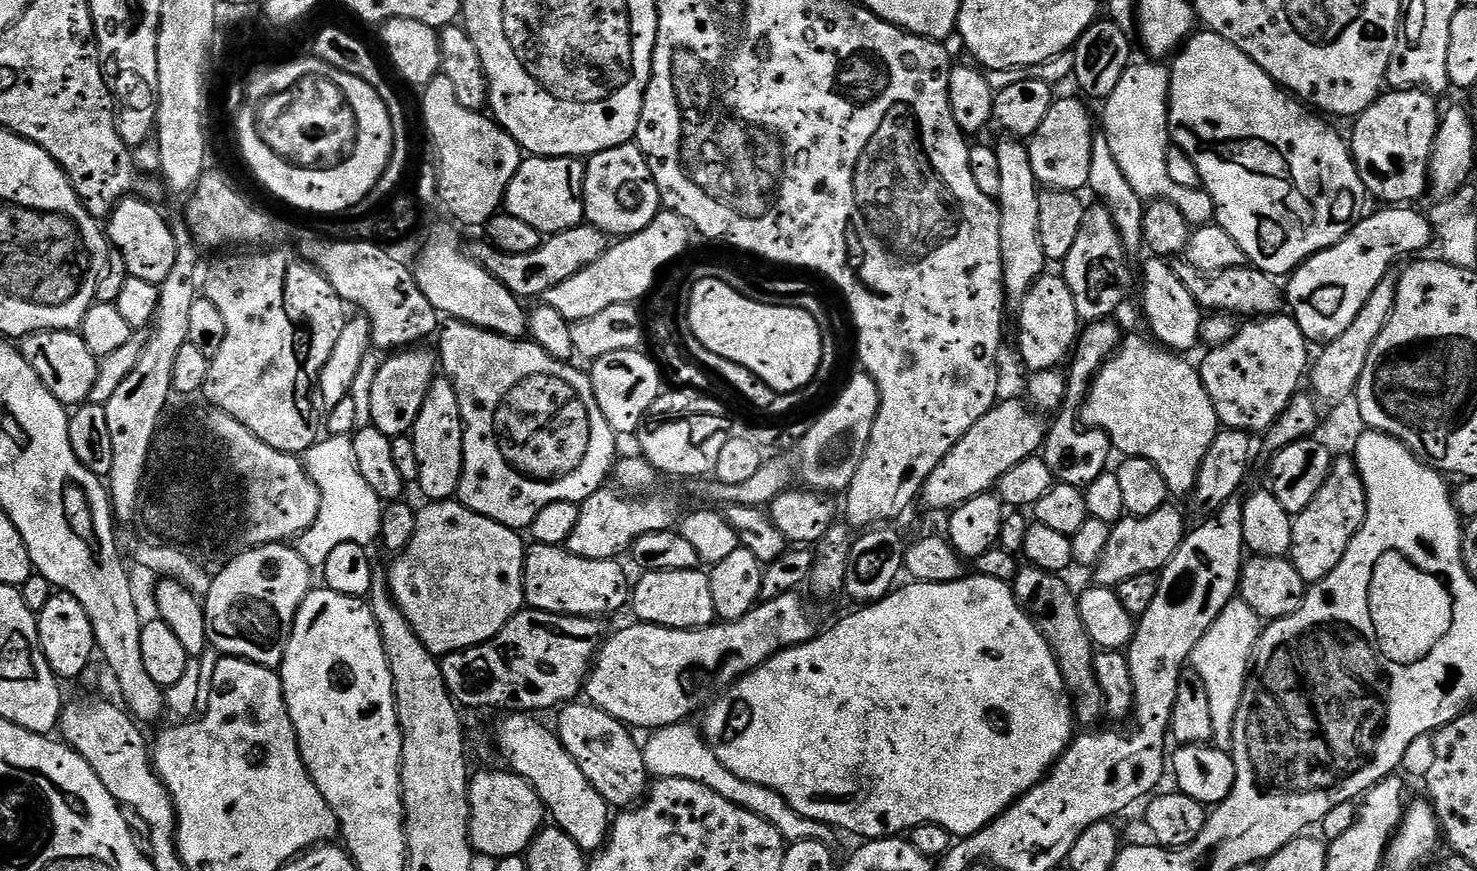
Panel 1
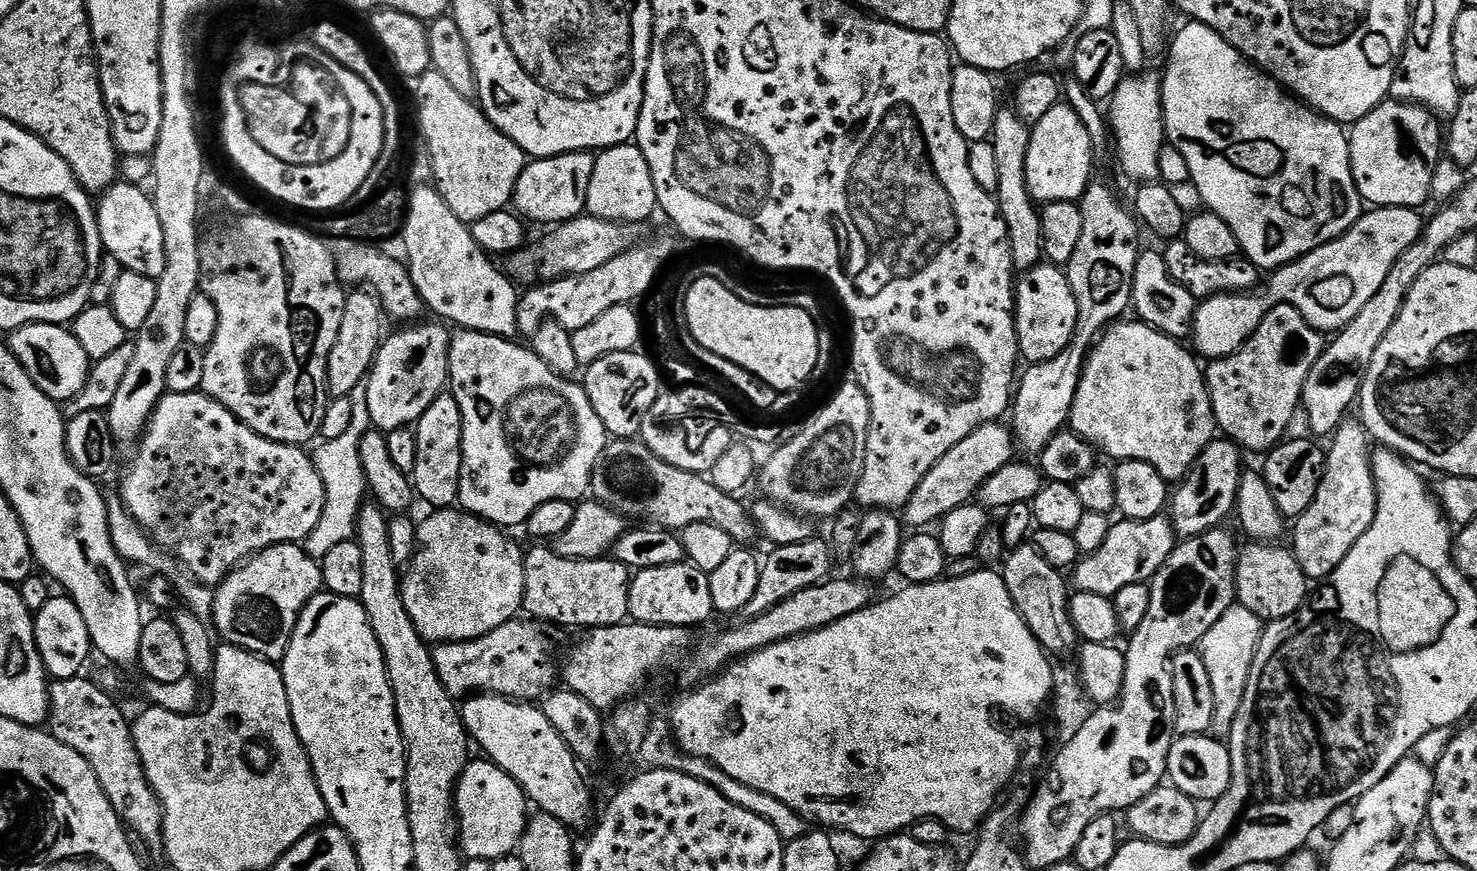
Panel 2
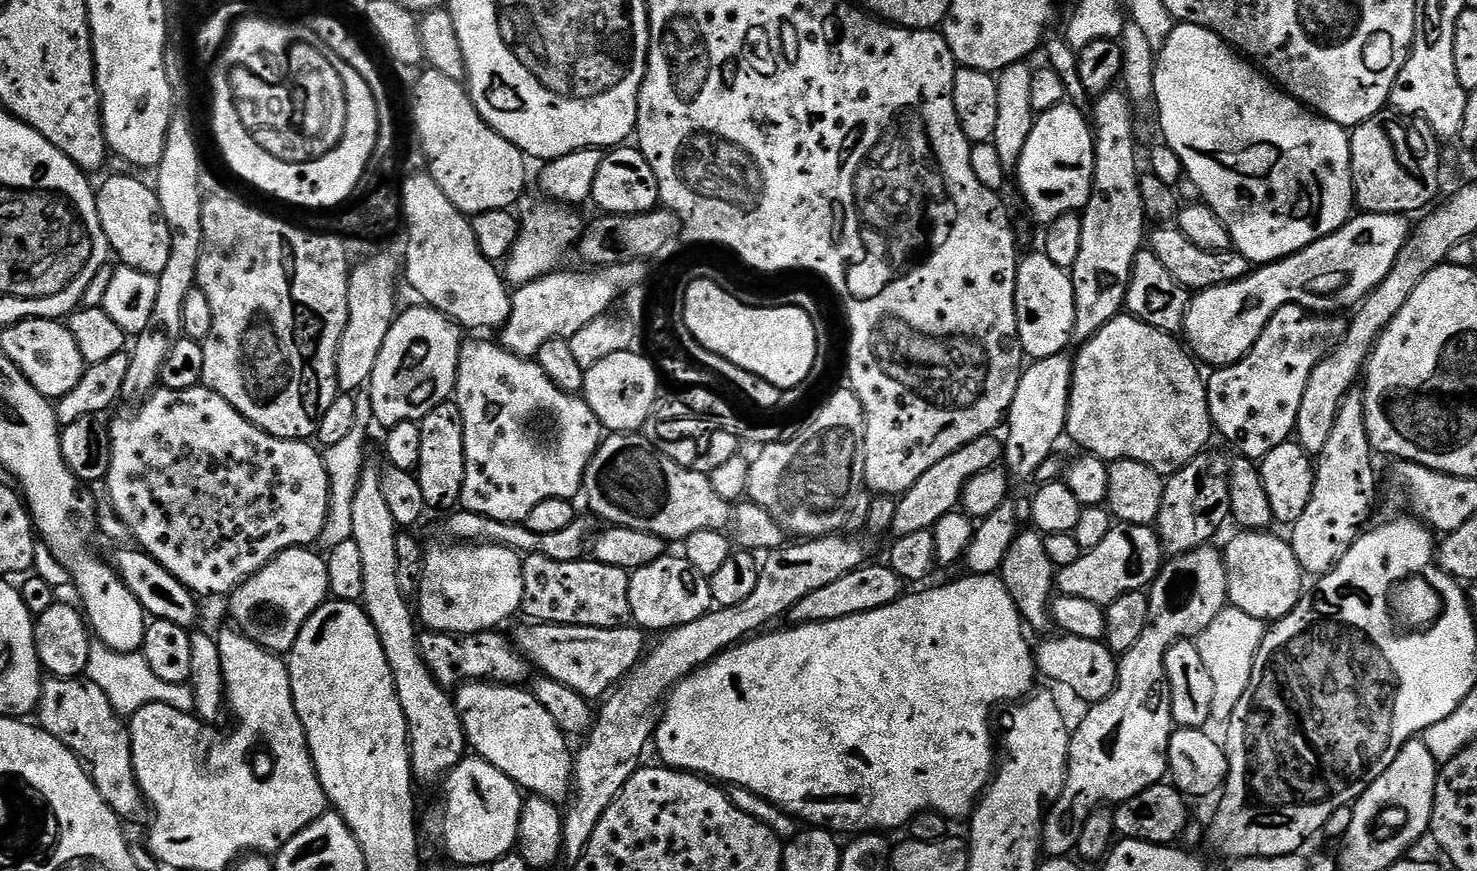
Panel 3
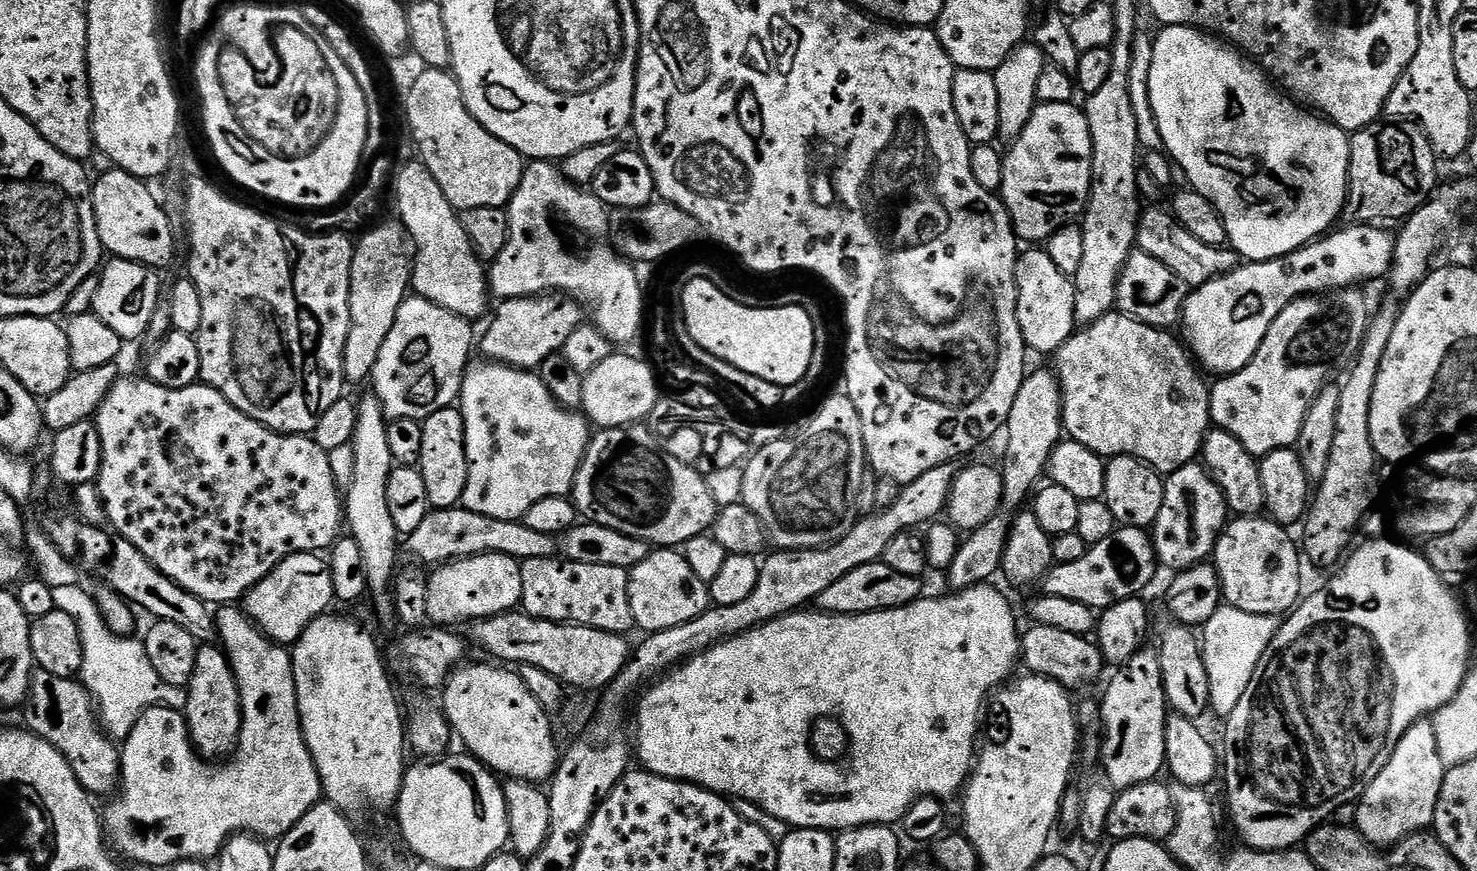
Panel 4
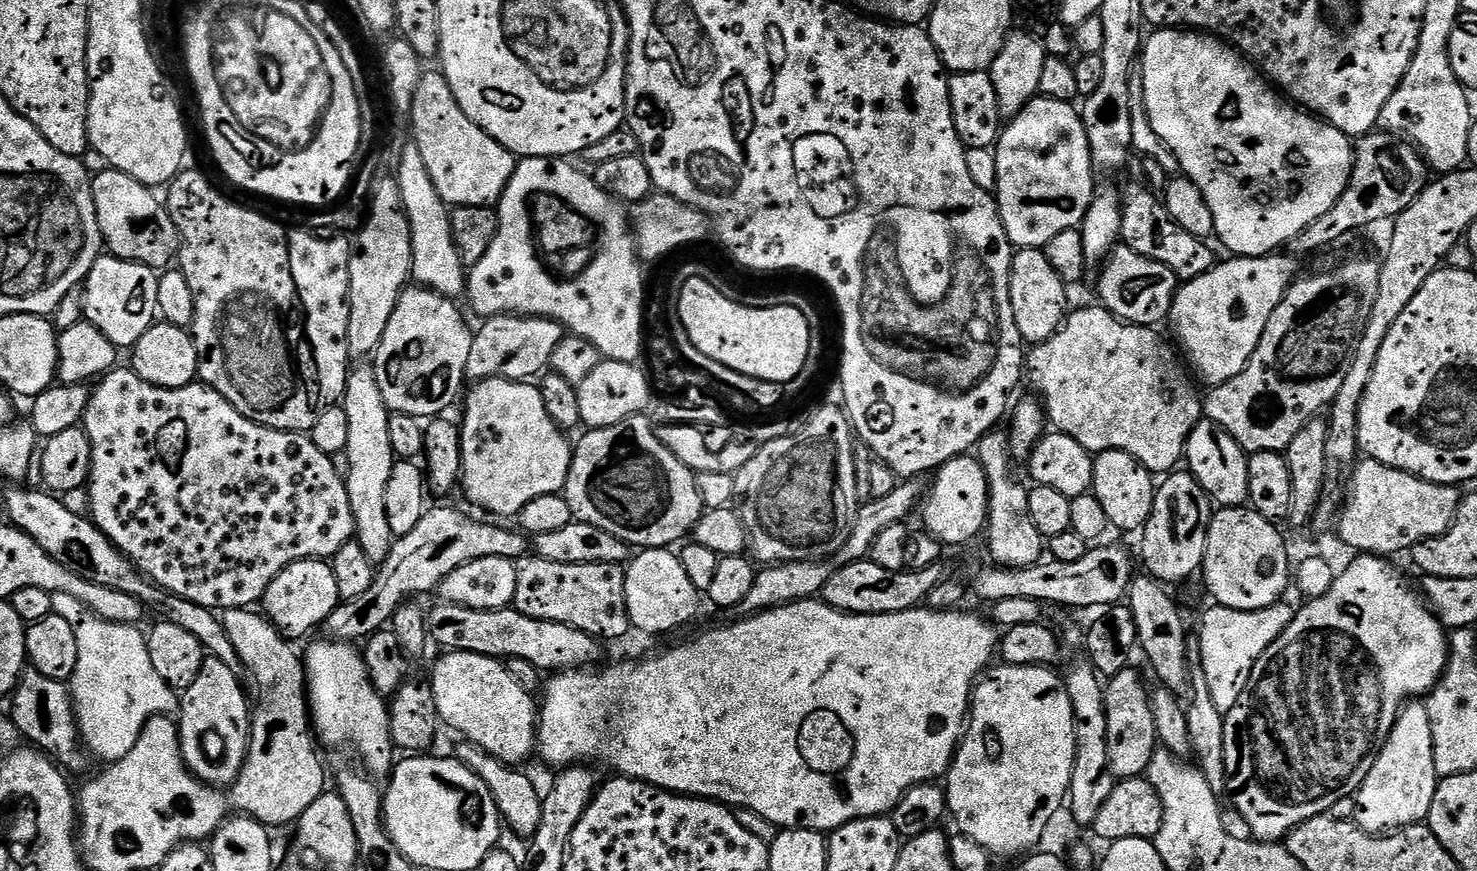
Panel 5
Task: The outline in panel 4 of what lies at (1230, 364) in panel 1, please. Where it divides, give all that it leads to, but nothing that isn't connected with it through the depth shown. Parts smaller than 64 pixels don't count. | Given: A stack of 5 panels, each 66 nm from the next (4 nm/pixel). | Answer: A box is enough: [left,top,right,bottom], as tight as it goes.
[1211,286,1370,458]

